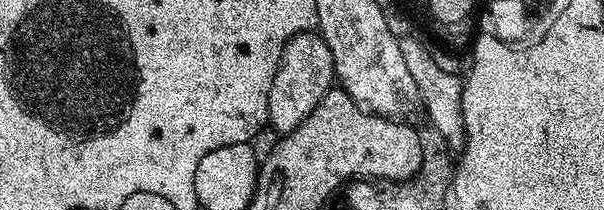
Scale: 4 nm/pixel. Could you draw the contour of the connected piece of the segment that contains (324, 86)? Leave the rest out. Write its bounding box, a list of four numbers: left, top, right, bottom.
[268,31,336,134]

